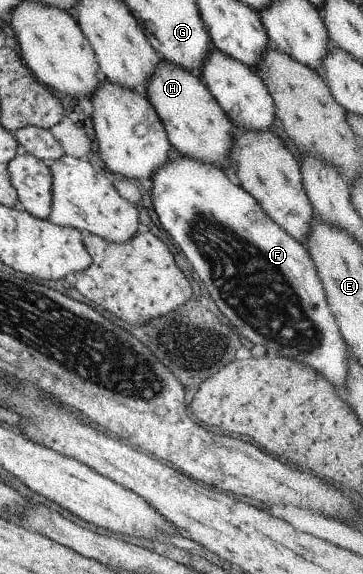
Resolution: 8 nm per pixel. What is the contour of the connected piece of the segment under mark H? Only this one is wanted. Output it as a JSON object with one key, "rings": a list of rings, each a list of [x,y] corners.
{"rings":[[[161,59],[146,79],[145,96],[159,116],[175,151],[224,168],[223,155],[228,157],[234,126],[196,73]]]}

